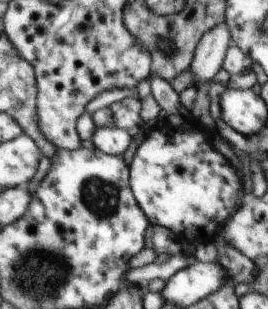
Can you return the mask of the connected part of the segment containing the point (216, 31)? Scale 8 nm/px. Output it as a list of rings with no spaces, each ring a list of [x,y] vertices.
[[[224,21],[201,37],[190,67],[198,85],[214,79],[214,75],[223,67],[225,53],[232,43],[228,24]]]

